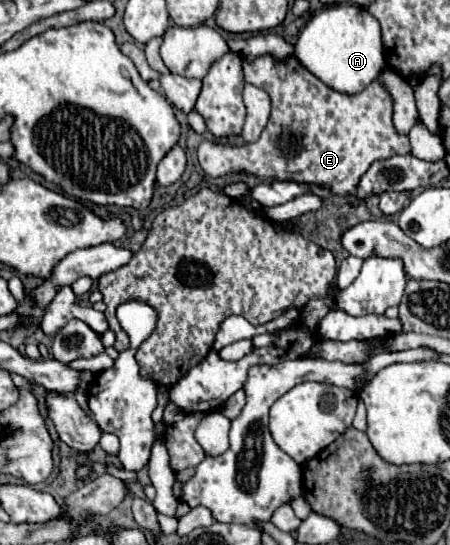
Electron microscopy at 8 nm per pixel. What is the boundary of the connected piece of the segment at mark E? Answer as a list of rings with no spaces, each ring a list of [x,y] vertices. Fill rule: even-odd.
[[[270,55],[252,61],[242,57],[242,71],[246,83],[270,95],[272,113],[260,139],[254,143],[236,147],[202,141],[198,159],[208,177],[250,173],[262,181],[278,179],[328,185],[336,195],[354,195],[360,177],[374,161],[410,153],[408,137],[398,135],[392,127],[392,101],[378,81],[356,95],[344,95],[328,89],[318,77],[310,75],[294,55],[282,61]]]

